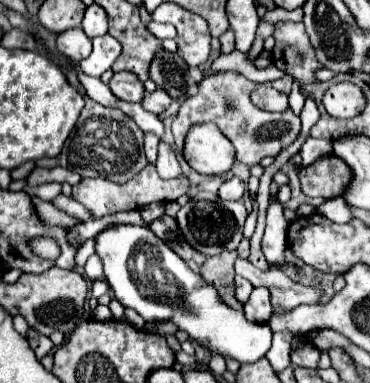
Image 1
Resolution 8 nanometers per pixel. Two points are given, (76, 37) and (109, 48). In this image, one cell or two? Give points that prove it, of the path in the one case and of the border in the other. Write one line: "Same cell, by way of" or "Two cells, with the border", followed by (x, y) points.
Two cells, with the border (78, 64), (82, 60), (88, 58), (88, 56), (90, 56), (90, 54), (92, 53), (93, 42), (91, 41), (91, 39)

